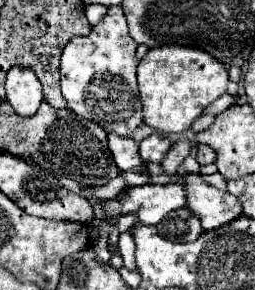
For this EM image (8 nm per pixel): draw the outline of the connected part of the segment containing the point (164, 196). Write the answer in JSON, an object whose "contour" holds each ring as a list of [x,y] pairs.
{"contour":[[[181,180],[169,182],[165,186],[143,184],[143,186],[129,186],[123,188],[115,198],[101,200],[105,218],[133,214],[145,226],[157,226],[165,214],[177,210],[187,204],[185,190]]]}

